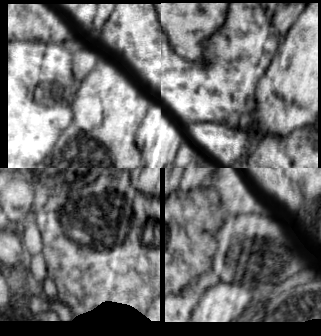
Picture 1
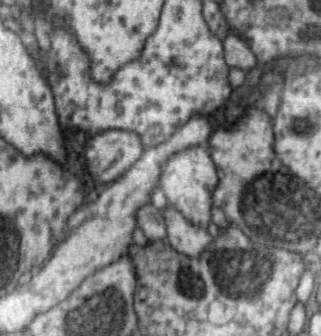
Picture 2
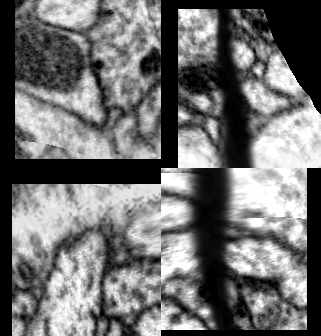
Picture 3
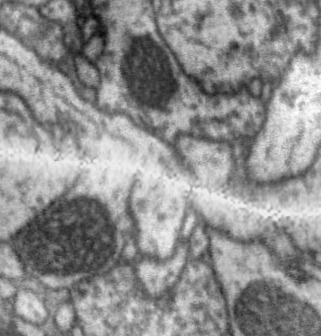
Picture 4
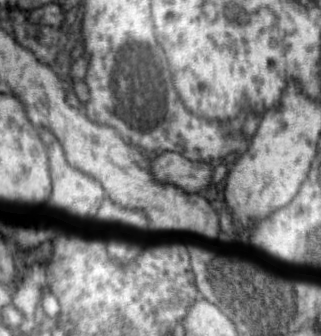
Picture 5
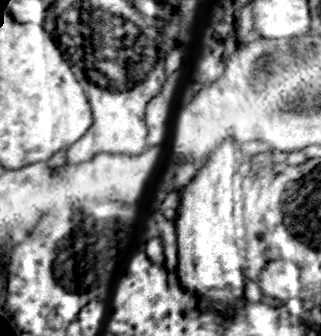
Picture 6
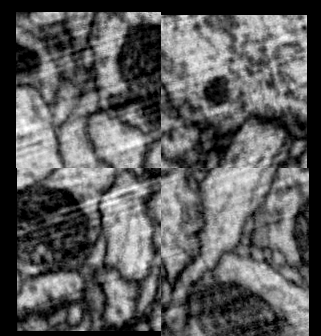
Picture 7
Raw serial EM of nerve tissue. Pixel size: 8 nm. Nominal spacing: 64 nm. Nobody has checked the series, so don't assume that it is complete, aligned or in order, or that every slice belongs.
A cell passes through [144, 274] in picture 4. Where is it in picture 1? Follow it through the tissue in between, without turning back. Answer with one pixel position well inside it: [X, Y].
[155, 180]

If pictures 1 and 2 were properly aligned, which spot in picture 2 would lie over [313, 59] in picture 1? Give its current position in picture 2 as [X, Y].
[0, 77]

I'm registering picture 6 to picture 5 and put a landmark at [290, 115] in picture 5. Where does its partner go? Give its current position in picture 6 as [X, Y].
[201, 300]

